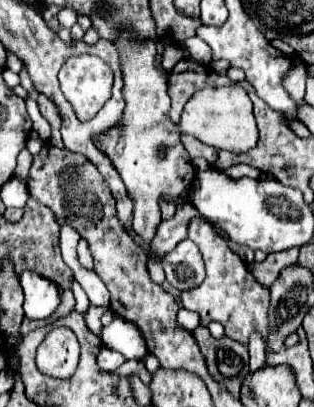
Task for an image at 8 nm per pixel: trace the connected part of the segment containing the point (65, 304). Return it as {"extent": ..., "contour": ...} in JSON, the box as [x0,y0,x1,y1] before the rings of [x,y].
{"extent":[53,286,75,320],"contour":[[[57,286],[57,288],[59,288],[59,294],[61,294],[61,306],[57,308],[57,314],[53,314],[53,320],[55,320],[55,318],[63,318],[63,316],[69,314],[69,312],[73,310],[73,306],[75,306],[73,292],[71,292],[71,290],[63,290],[61,286]]]}

